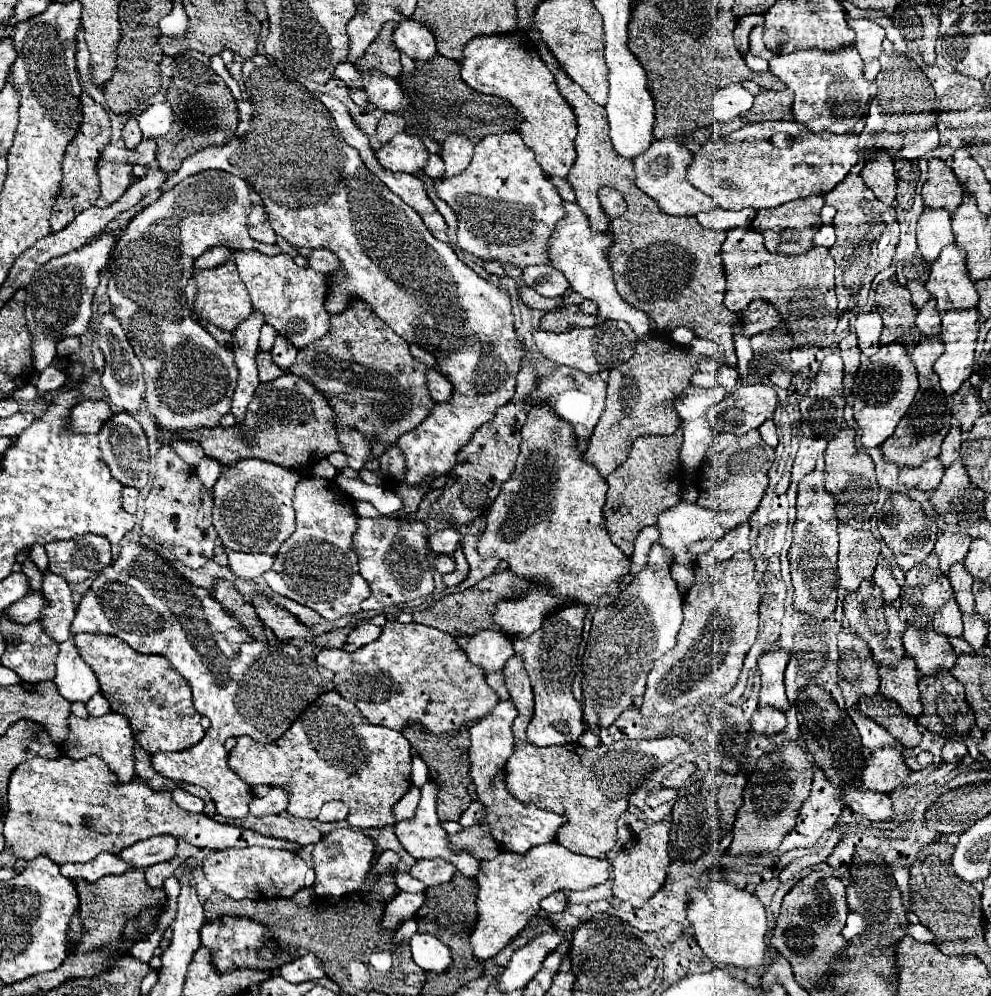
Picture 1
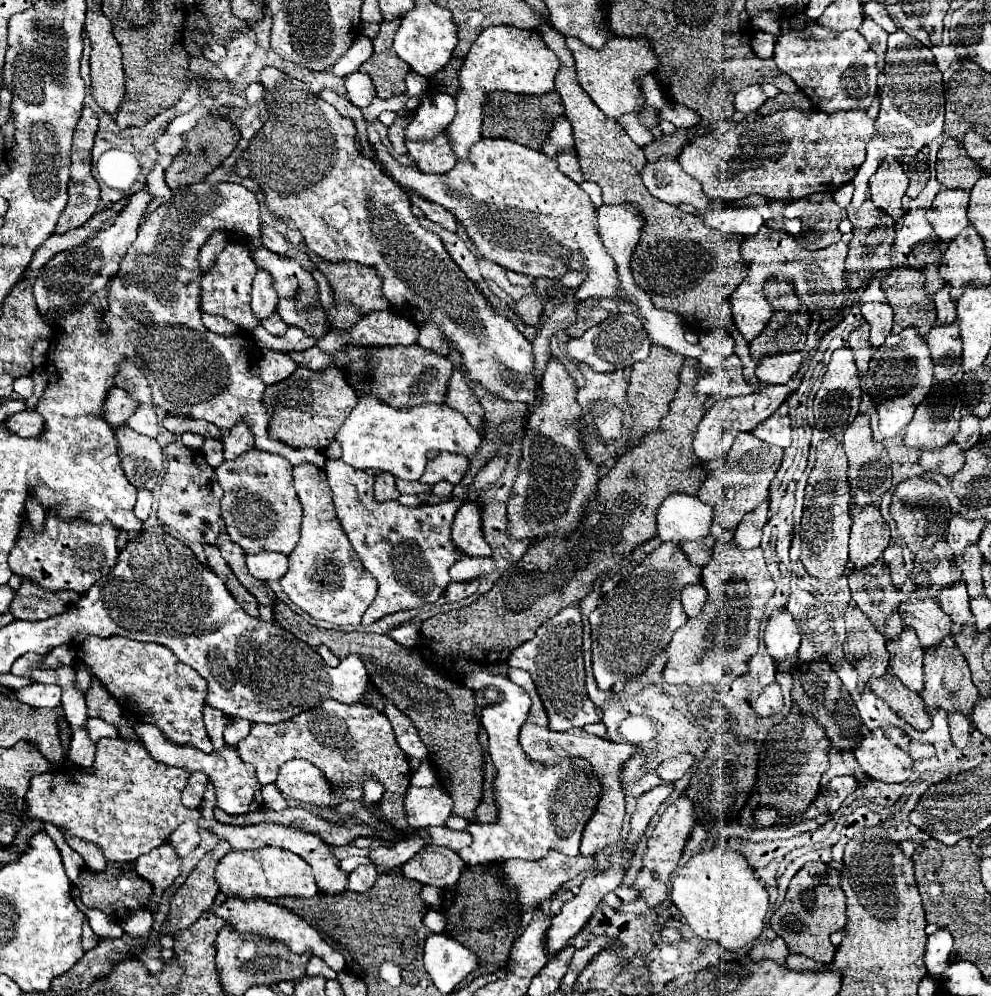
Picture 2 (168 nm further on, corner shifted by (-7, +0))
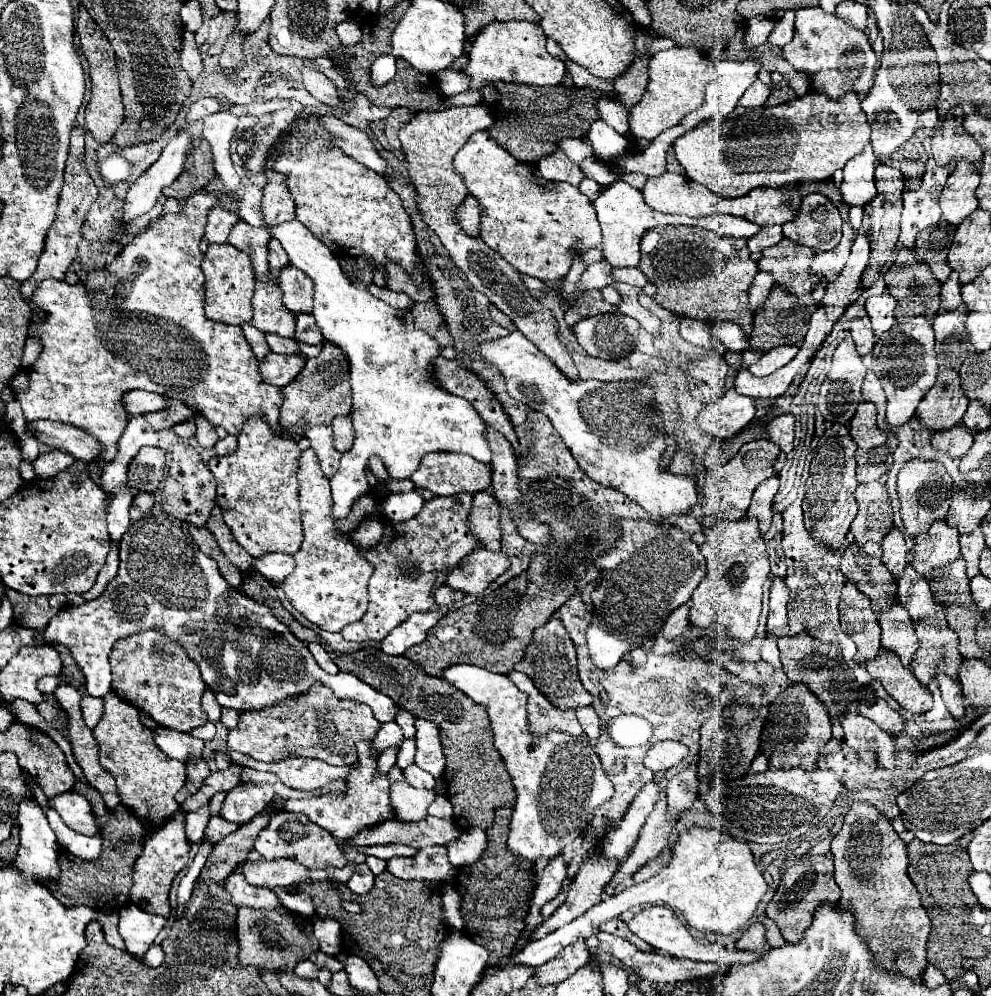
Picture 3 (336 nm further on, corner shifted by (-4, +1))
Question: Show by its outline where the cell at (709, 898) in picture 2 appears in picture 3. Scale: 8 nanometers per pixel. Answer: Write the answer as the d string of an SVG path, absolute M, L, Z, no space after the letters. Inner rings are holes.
M689 828L679 834L671 862L657 876L637 884L633 890L627 888L625 892L617 894L617 898L625 898L621 904L625 910L639 904L675 904L669 908L677 910L681 916L685 914L687 926L703 932L709 930L715 934L733 936L751 922L751 916L765 892L767 882L745 842L737 842L719 830ZM663 898L673 898L675 902L667 902ZM677 904L681 904L683 910L677 908Z

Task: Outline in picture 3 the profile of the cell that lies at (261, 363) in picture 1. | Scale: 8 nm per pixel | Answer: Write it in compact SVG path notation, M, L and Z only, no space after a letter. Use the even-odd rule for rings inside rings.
M269 352L263 360L259 360L259 372L267 384L275 384L281 388L301 372L303 364L303 356L283 356Z

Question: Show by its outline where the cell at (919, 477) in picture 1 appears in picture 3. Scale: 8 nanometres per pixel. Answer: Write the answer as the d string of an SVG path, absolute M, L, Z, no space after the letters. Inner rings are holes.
M953 426L945 432L935 432L931 438L931 446L935 452L947 454L951 458L961 458L971 448L973 436L967 432L965 426Z

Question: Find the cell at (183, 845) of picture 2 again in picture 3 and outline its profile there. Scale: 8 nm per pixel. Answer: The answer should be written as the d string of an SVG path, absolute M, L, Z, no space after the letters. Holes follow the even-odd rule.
M207 806L199 808L197 812L185 814L185 834L187 834L187 840L191 844L195 844L195 842L199 842L203 838L209 818L211 818L211 812L209 812Z

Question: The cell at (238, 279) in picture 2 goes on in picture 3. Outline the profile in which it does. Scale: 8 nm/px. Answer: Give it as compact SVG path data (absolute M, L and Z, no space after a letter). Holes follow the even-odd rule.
M209 244L209 250L203 256L201 270L205 274L205 316L223 322L241 326L253 318L251 298L255 290L255 276L251 268L251 260L231 244Z

